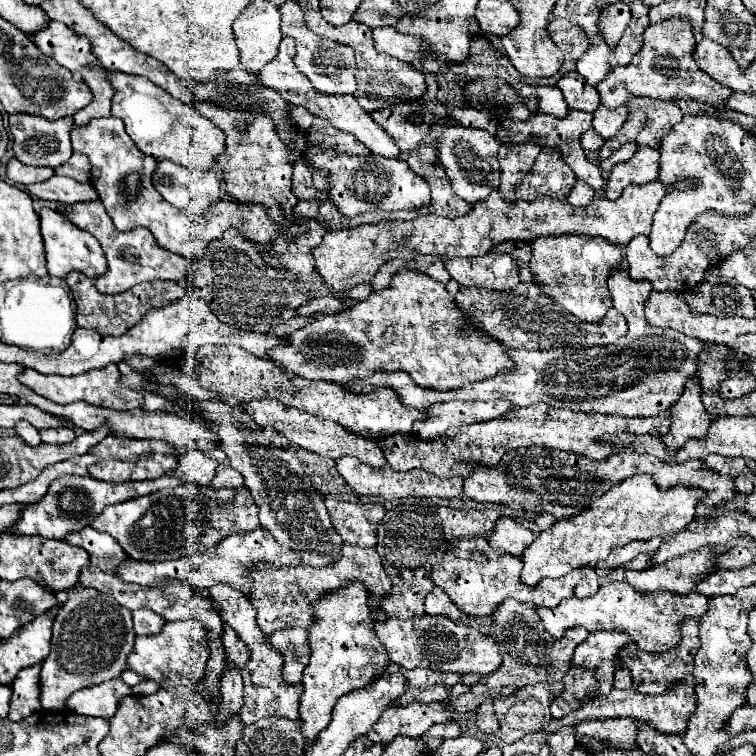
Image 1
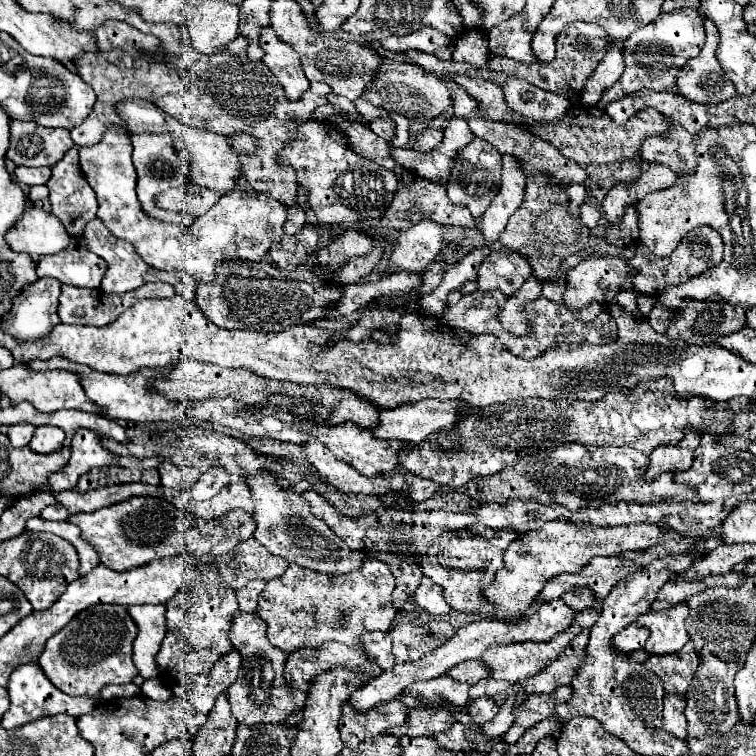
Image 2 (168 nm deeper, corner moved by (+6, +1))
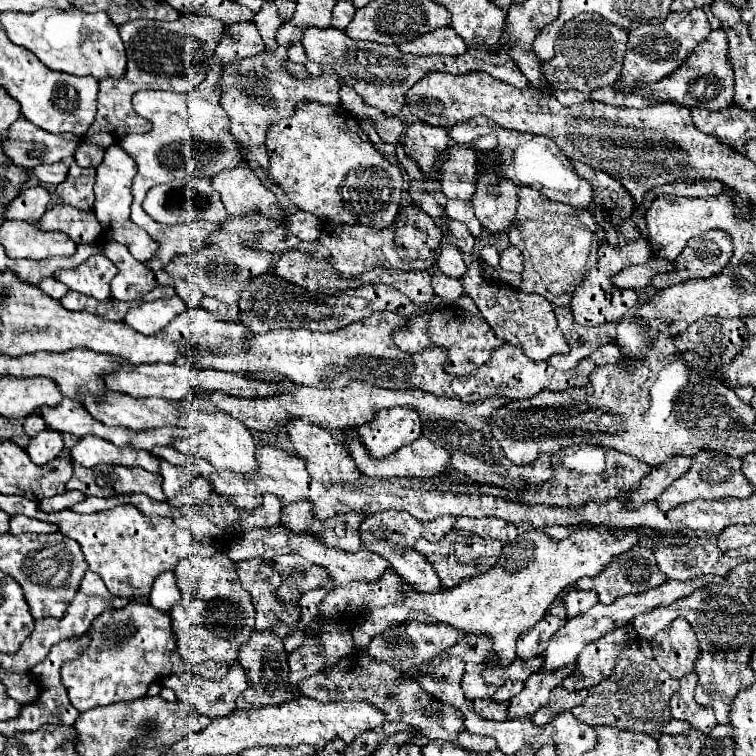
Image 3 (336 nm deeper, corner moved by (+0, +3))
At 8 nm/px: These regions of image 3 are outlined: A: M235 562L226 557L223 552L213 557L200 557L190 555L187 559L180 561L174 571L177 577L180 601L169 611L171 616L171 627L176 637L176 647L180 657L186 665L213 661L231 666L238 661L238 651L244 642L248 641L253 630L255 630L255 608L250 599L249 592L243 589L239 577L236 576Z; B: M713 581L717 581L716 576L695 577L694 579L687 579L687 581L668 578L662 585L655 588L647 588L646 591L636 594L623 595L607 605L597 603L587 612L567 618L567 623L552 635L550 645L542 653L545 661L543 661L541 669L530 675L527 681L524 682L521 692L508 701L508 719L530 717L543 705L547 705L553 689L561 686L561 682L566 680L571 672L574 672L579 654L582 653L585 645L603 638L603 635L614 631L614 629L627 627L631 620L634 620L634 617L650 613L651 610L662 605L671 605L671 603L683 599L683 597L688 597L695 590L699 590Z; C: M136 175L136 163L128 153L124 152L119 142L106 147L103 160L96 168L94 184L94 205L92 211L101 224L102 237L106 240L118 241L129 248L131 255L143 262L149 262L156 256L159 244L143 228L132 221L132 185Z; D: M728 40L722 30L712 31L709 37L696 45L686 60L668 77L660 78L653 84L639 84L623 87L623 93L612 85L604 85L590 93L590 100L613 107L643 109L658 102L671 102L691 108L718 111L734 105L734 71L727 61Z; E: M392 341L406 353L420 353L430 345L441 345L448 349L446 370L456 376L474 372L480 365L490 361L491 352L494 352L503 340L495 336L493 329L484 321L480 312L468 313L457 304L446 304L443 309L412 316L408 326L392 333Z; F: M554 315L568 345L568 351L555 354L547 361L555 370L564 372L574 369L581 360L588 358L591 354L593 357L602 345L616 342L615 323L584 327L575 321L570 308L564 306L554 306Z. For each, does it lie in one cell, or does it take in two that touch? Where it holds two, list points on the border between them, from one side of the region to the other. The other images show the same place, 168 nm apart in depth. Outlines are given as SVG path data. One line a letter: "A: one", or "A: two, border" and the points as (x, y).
A: one
B: two, border (575, 664), (569, 663), (549, 671), (541, 670)
C: one
D: one
E: one
F: one

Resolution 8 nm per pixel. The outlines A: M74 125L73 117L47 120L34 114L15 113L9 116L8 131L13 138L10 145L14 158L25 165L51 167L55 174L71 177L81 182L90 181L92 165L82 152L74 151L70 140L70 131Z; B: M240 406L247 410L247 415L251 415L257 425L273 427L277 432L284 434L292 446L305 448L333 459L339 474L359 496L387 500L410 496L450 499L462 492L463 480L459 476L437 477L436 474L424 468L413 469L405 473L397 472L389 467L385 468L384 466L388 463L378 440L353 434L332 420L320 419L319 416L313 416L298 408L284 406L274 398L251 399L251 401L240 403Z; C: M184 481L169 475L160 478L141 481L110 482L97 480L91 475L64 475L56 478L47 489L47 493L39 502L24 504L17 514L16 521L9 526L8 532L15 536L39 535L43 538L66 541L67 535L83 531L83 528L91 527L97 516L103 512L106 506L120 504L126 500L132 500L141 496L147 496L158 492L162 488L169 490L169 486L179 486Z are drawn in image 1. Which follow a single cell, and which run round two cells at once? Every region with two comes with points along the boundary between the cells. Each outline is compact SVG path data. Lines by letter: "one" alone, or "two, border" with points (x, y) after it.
A: two, border (73, 150), (70, 158), (55, 169)
B: two, border (334, 460), (348, 455), (368, 463), (372, 467), (384, 467)
C: one

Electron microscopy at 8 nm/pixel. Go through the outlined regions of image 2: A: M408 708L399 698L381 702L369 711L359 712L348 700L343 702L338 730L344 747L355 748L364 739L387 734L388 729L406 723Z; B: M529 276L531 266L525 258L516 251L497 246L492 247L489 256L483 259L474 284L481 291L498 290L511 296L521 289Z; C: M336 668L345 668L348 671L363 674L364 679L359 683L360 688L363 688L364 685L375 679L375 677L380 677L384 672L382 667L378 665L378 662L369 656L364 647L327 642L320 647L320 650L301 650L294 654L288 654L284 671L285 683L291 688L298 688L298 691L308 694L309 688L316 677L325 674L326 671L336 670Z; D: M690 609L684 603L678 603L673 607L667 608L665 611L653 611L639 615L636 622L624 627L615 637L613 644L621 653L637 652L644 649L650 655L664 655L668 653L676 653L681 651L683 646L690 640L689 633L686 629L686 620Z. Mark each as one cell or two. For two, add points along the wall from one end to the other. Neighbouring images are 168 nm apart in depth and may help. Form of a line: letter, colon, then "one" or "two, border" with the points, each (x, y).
A: one
B: one
C: one
D: two, border (635, 622), (649, 630), (649, 636), (644, 642), (644, 648)

